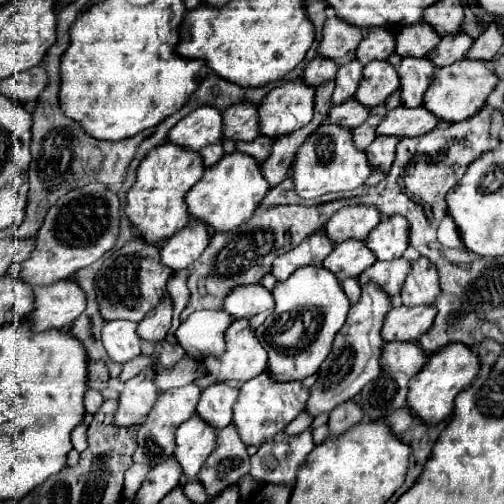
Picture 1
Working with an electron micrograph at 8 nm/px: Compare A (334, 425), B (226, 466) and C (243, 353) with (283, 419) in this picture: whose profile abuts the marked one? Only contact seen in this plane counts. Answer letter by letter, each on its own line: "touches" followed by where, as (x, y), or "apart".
A: apart
B: touches (238, 434)
C: touches (253, 378)

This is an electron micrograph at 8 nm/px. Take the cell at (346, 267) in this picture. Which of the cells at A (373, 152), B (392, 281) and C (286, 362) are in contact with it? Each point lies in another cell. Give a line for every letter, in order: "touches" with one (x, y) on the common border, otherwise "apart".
A: apart
B: touches (367, 268)
C: touches (332, 273)

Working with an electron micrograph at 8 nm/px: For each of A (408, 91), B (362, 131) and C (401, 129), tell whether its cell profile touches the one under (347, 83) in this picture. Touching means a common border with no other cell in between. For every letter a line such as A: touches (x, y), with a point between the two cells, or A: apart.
A: apart
B: apart
C: apart

